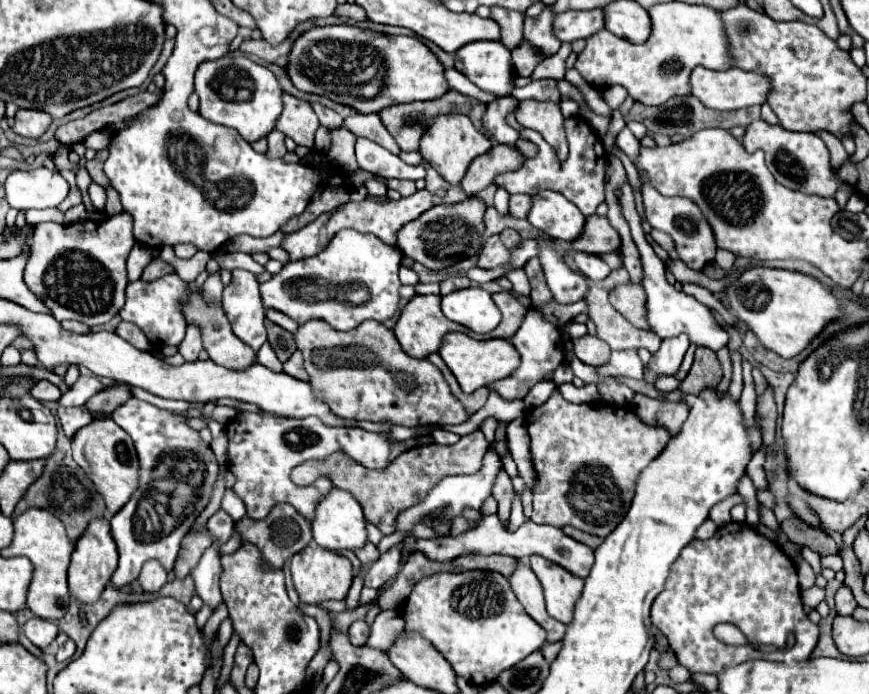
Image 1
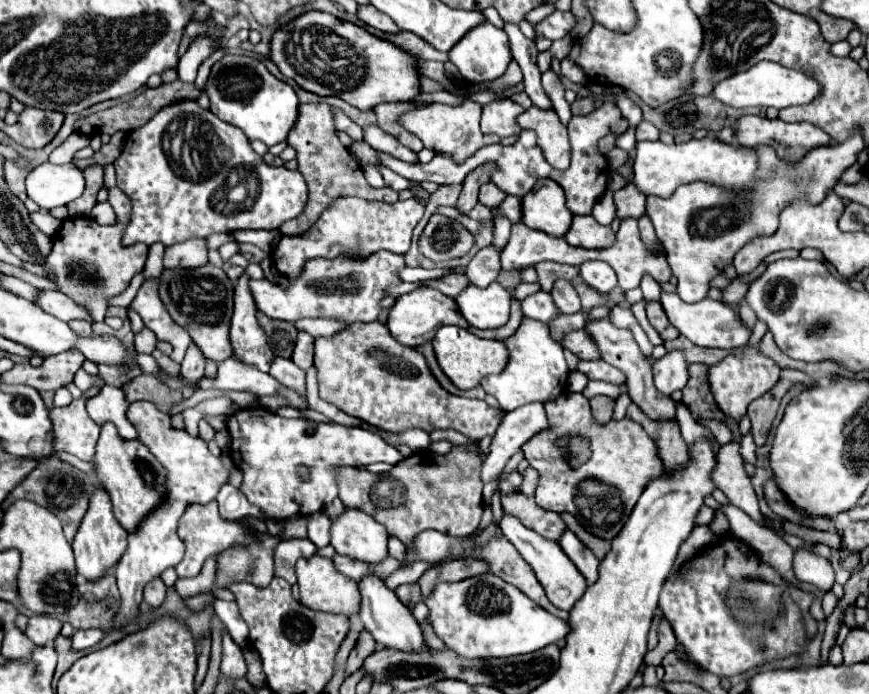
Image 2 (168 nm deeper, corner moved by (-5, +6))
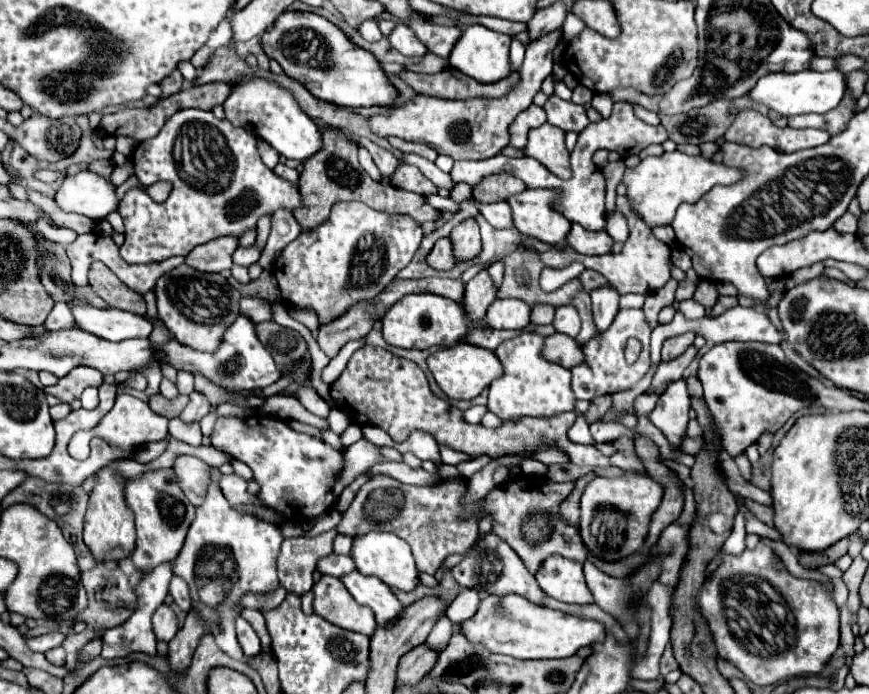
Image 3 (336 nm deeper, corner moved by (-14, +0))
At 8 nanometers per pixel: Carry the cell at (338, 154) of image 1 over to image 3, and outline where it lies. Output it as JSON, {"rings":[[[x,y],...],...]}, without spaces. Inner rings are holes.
{"rings":[[[400,164],[394,178],[392,178],[394,186],[402,188],[402,190],[410,190],[410,192],[416,192],[416,194],[436,194],[436,186],[416,168],[416,166],[410,166],[410,164]]]}

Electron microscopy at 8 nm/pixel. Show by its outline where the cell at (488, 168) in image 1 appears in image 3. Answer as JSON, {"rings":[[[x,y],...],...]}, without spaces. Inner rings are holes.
{"rings":[[[474,218],[458,224],[452,234],[450,234],[452,250],[456,262],[470,262],[482,252],[482,242],[480,242],[480,230]]]}

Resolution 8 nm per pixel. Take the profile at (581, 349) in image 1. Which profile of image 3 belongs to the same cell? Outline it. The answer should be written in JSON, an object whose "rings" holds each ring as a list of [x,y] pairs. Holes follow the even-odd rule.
{"rings":[[[552,334],[544,342],[544,358],[550,362],[558,362],[560,366],[572,368],[584,360],[582,348],[578,342],[566,334]]]}

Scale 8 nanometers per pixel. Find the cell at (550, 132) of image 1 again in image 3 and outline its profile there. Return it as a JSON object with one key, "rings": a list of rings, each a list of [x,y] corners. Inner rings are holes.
{"rings":[[[542,124],[528,134],[528,144],[524,146],[524,156],[538,160],[544,164],[552,174],[558,178],[566,180],[570,178],[570,154],[564,146],[564,132],[550,126]]]}

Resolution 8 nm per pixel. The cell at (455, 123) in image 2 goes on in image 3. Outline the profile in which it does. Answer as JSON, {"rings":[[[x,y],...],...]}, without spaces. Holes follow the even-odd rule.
{"rings":[[[554,30],[526,46],[526,58],[518,68],[520,80],[510,94],[502,98],[474,98],[474,100],[444,100],[434,96],[414,96],[402,106],[392,106],[386,114],[376,114],[368,120],[368,128],[380,136],[398,136],[408,142],[424,142],[438,154],[446,154],[454,160],[484,160],[500,154],[500,150],[510,142],[508,128],[514,118],[532,104],[534,94],[546,76],[552,74],[552,52],[562,36],[562,30]]]}

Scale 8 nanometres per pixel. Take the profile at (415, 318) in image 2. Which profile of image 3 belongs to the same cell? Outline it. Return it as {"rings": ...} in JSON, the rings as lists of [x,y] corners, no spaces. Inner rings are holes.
{"rings":[[[410,294],[402,300],[398,300],[388,312],[386,316],[382,318],[382,336],[384,340],[390,344],[390,346],[396,346],[396,348],[416,348],[416,350],[426,350],[430,346],[454,346],[464,334],[468,334],[472,328],[484,324],[484,320],[480,322],[470,322],[466,318],[466,312],[464,312],[464,306],[458,304],[458,302],[452,302],[450,298],[444,298],[444,296],[436,296],[436,294]]]}

